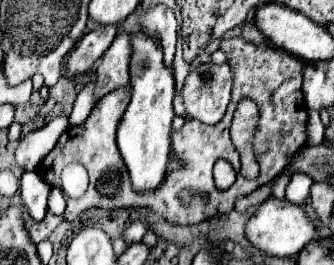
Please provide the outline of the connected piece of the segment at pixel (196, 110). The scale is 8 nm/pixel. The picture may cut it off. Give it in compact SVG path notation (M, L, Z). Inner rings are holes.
M195 64L183 84L183 104L189 118L215 124L225 116L233 86L229 64Z

